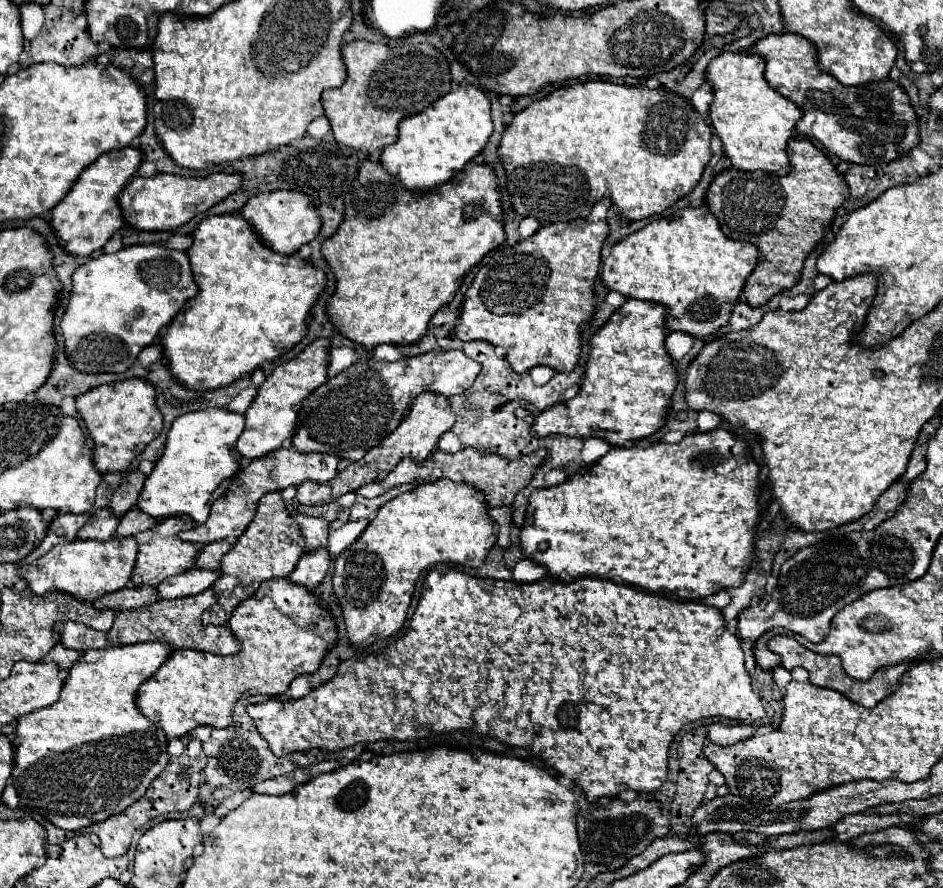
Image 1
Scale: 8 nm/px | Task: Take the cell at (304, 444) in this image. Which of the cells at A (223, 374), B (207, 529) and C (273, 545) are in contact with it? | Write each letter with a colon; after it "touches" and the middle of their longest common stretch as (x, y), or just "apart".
A: apart
B: touches (314, 451)
C: apart

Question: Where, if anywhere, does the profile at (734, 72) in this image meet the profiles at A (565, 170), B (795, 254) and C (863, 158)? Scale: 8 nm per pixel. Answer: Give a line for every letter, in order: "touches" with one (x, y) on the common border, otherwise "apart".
A: touches (710, 125)
B: touches (768, 171)
C: touches (777, 90)

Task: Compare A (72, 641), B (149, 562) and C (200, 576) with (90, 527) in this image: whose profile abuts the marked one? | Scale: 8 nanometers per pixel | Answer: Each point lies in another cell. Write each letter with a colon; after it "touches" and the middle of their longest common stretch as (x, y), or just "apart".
A: apart
B: apart
C: apart

